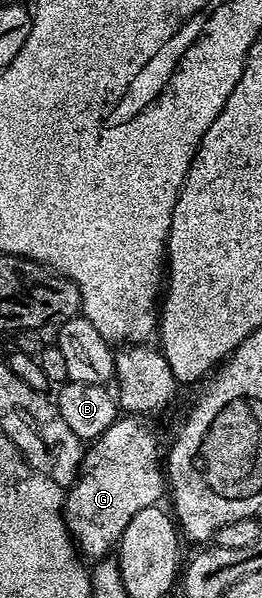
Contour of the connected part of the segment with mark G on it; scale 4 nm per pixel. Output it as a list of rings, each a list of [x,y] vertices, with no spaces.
[[[123,415],[114,421],[111,426],[98,438],[92,440],[90,444],[86,446],[83,454],[83,461],[79,465],[79,476],[76,477],[75,482],[69,486],[66,490],[63,498],[63,516],[67,522],[67,532],[71,535],[71,540],[78,552],[82,554],[84,558],[93,557],[92,559],[106,558],[108,554],[112,552],[118,546],[121,535],[125,531],[125,527],[129,527],[130,521],[133,520],[133,515],[137,515],[137,511],[145,511],[145,507],[150,505],[159,505],[161,499],[159,496],[164,496],[165,493],[165,465],[161,460],[161,453],[159,457],[159,441],[155,438],[154,433],[150,427],[147,426],[146,420],[140,419],[135,415]]]

